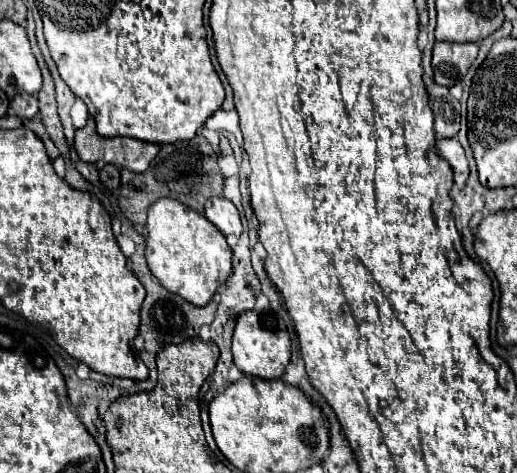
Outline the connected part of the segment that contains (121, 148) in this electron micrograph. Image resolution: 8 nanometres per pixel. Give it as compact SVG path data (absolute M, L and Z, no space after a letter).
M93 118L87 120L87 126L75 132L75 150L79 152L79 158L83 162L107 162L107 164L115 164L119 168L127 168L133 172L145 172L151 164L151 160L157 156L159 152L159 144L153 142L141 142L135 138L103 138L97 134L95 130L95 122Z

